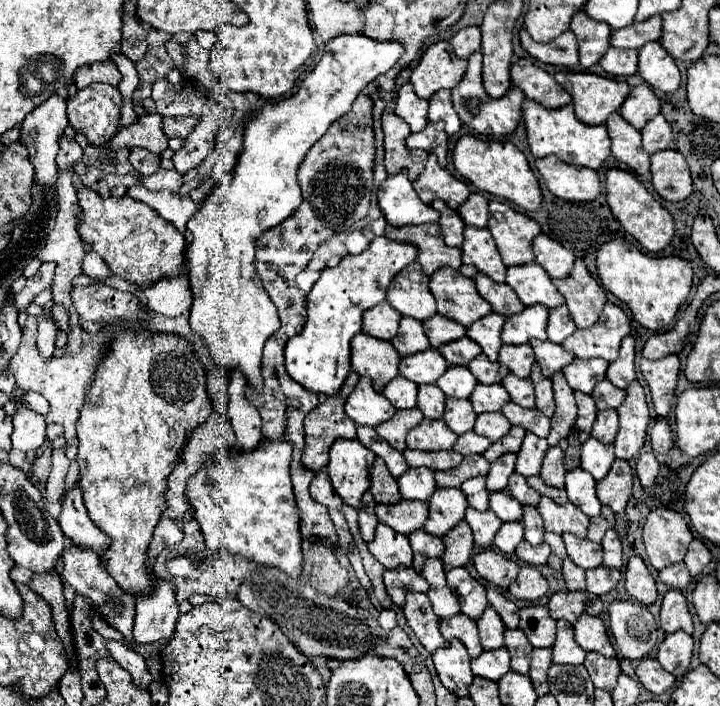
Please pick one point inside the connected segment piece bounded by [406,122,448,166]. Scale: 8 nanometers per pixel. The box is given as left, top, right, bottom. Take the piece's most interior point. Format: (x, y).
(433, 139)

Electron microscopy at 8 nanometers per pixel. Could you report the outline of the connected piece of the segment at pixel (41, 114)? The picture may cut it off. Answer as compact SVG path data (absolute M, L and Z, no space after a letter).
M52 96L50 100L42 102L36 110L32 110L24 124L22 124L22 134L20 140L24 142L24 146L30 152L30 162L34 164L34 172L36 172L36 182L40 186L54 186L56 184L56 154L58 154L58 140L64 134L64 128L68 126L68 118L66 118L66 98L62 96Z

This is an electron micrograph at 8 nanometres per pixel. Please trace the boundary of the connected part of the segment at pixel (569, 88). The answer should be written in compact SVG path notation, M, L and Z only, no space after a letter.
M556 72L558 84L572 96L576 118L584 124L604 124L626 100L630 86L590 72Z

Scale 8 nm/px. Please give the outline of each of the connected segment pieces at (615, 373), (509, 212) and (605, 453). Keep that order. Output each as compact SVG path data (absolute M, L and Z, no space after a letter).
M626 336L622 340L622 348L620 348L620 356L608 366L606 370L606 378L618 386L618 388L626 388L632 380L636 380L636 368L634 368L634 338Z
M490 200L488 230L496 240L496 248L506 266L528 264L534 260L532 240L540 234L536 220L512 210L508 202Z
M588 438L582 444L580 452L580 468L590 472L596 480L602 480L614 462L614 446L602 444L596 438Z

